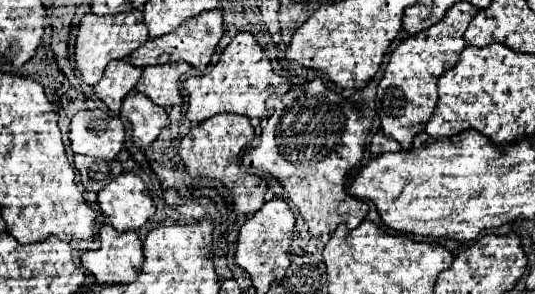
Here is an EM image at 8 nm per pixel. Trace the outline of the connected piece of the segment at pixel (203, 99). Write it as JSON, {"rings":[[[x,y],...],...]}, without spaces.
{"rings":[[[238,33],[232,43],[220,55],[220,61],[212,65],[200,77],[188,77],[182,87],[188,93],[188,111],[186,117],[192,125],[206,121],[208,117],[220,113],[236,113],[256,121],[268,119],[270,111],[266,109],[266,101],[272,95],[284,95],[288,91],[288,79],[276,75],[272,71],[272,63],[266,57],[264,49],[256,43],[250,33]]]}

